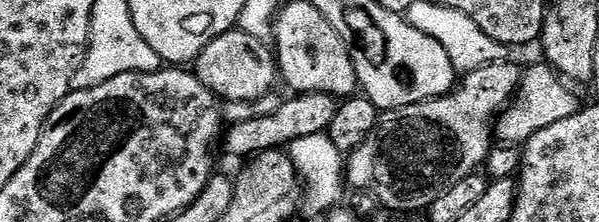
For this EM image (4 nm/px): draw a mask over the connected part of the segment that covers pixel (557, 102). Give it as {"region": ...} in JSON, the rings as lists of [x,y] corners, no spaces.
{"region":[[[539,62],[532,69],[527,69],[523,75],[520,90],[516,93],[511,104],[500,113],[498,123],[495,125],[494,132],[498,137],[499,143],[504,146],[523,146],[527,144],[528,139],[540,130],[546,130],[547,127],[554,126],[556,122],[562,122],[562,118],[570,118],[575,112],[580,111],[581,101],[576,101],[576,96],[571,92],[569,85],[558,75],[555,70],[547,63]]]}

